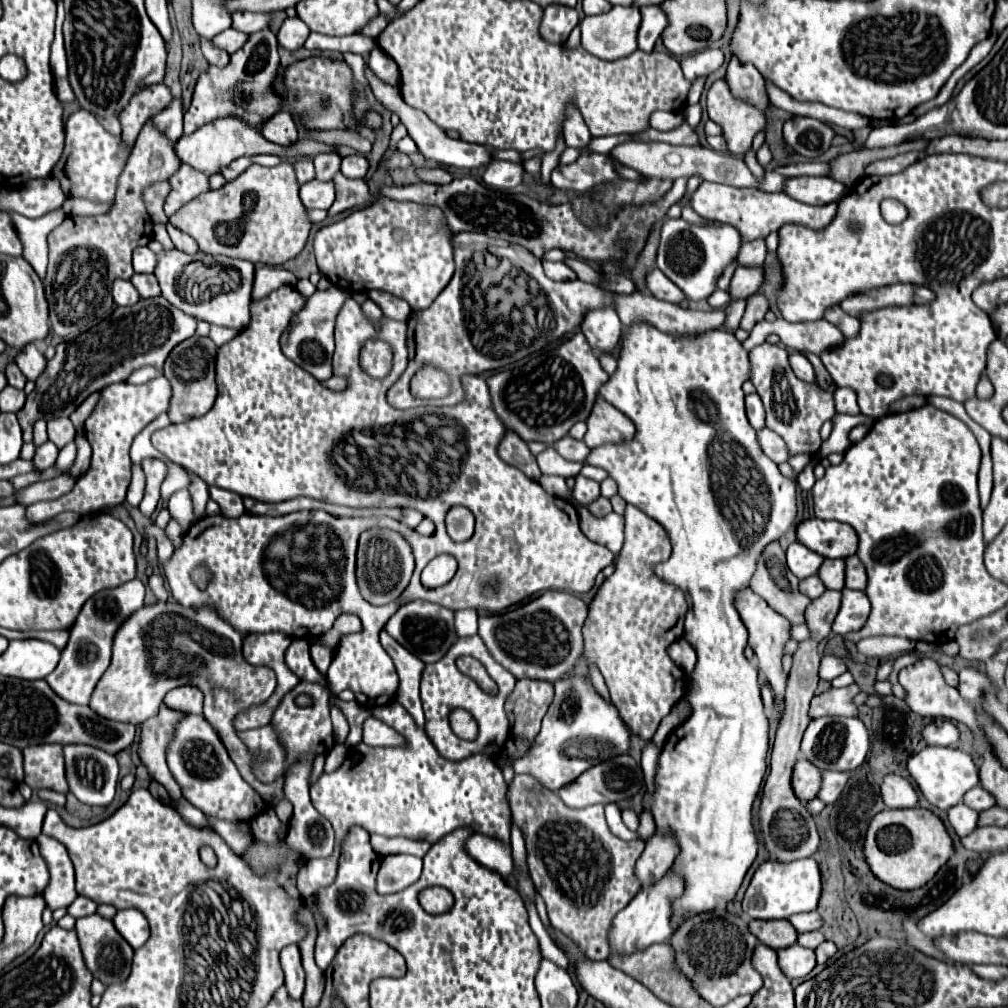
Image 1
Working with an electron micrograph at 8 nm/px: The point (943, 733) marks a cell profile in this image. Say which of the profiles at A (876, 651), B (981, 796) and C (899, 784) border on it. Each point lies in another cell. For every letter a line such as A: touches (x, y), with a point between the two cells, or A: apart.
A: apart
B: apart
C: apart

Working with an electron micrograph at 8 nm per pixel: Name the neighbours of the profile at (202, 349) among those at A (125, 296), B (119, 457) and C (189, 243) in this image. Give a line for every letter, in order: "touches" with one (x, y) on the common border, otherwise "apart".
A: apart
B: touches (170, 389)
C: apart

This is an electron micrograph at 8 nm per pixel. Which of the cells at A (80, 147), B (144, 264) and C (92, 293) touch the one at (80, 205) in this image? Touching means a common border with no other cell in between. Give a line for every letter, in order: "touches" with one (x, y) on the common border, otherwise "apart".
A: touches (90, 199)
B: apart
C: touches (92, 215)

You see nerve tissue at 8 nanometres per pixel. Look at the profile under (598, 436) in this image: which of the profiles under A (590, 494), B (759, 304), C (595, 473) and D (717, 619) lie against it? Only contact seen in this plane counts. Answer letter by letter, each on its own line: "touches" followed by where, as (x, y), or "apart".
A: apart
B: apart
C: apart
D: touches (625, 415)

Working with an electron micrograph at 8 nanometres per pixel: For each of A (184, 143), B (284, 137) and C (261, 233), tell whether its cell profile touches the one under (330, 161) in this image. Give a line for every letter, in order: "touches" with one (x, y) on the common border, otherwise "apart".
A: touches (324, 152)
B: apart
C: apart

